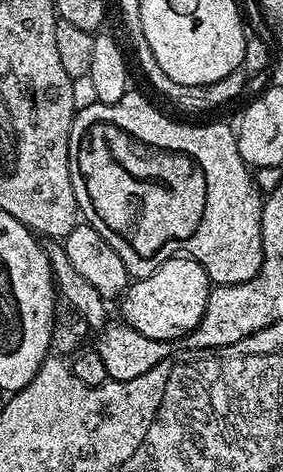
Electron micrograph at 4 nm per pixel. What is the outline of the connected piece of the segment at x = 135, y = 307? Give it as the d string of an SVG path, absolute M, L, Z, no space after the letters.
M189 257L169 259L161 263L148 277L134 279L122 292L120 296L120 304L122 303L121 322L127 323L132 329L142 333L144 337L155 338L156 341L182 341L190 331L196 329L201 318L204 317L211 288L212 284L210 278L206 276L206 270L197 261Z

